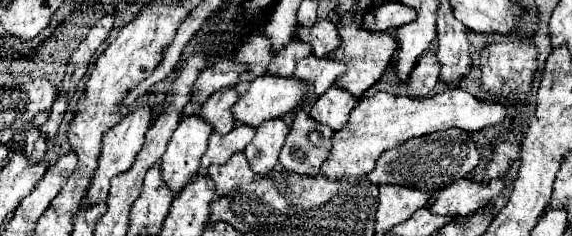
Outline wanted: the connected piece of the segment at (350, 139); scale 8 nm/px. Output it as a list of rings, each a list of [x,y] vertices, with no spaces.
[[[447,88],[433,98],[411,100],[407,96],[391,96],[387,92],[375,92],[355,106],[345,128],[333,134],[333,150],[329,160],[323,164],[321,174],[327,178],[343,176],[363,176],[375,168],[377,158],[387,152],[387,148],[397,148],[399,144],[419,138],[431,132],[441,132],[447,128],[461,128],[467,132],[477,132],[485,126],[503,122],[507,110],[503,104],[489,104],[473,98],[461,88]]]

